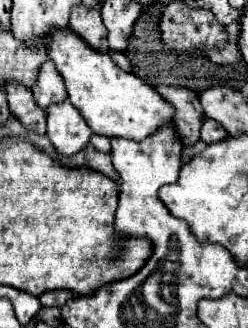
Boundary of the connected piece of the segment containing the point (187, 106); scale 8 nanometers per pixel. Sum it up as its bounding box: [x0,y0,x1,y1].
[154,85,204,145]

